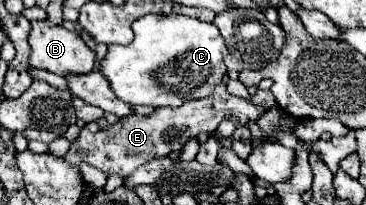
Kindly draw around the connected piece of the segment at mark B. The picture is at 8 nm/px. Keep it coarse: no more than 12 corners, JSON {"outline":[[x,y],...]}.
{"outline":[[33,21],[29,63],[67,77],[95,69],[73,31]]}

